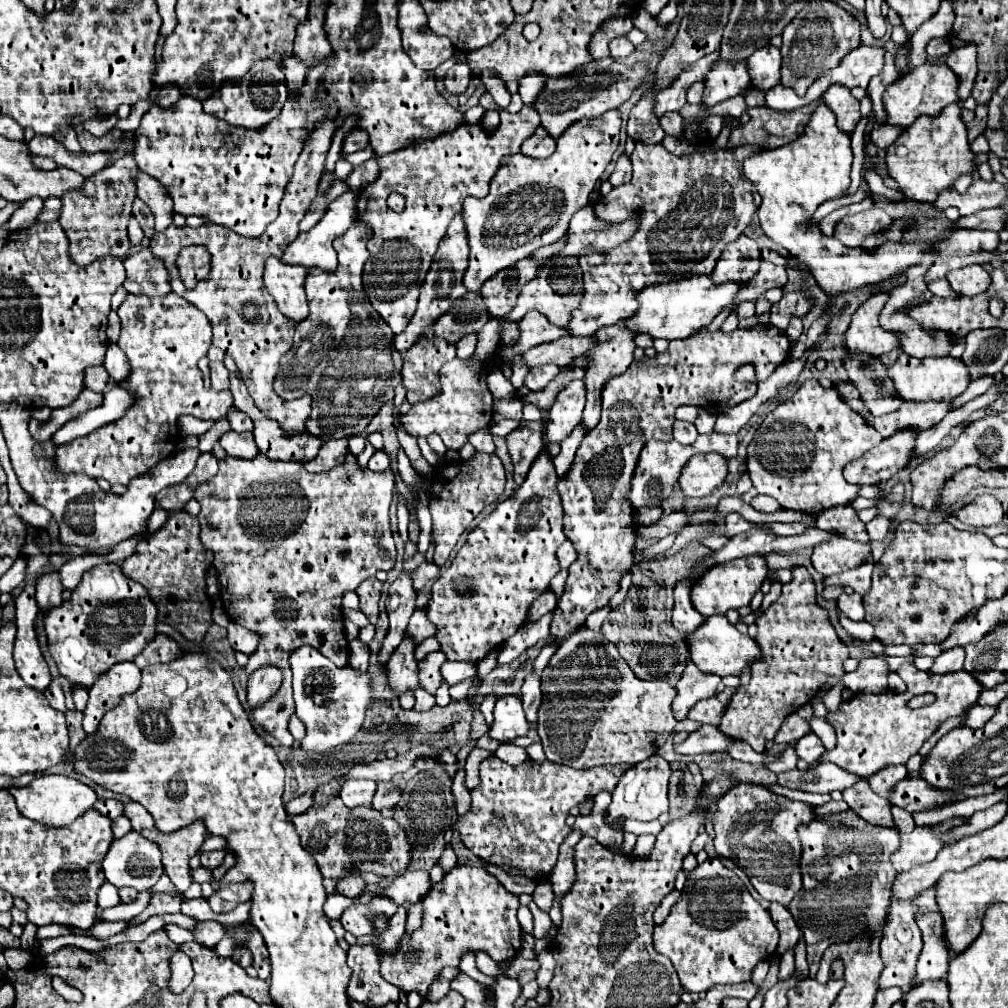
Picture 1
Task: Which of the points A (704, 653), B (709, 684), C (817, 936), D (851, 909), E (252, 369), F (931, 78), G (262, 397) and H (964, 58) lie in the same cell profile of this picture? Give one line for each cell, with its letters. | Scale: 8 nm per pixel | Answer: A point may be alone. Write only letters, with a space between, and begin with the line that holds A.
A
B
C D
E G
F
H

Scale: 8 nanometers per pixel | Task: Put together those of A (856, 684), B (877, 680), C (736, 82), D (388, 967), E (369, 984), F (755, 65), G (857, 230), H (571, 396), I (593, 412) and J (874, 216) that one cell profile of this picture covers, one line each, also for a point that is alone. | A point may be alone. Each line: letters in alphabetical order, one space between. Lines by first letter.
A B
C
D
E
F
G J
H
I

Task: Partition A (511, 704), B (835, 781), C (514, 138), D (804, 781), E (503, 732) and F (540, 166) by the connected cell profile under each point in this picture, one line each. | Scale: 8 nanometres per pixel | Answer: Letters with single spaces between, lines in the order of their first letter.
A E
B D
C
F

